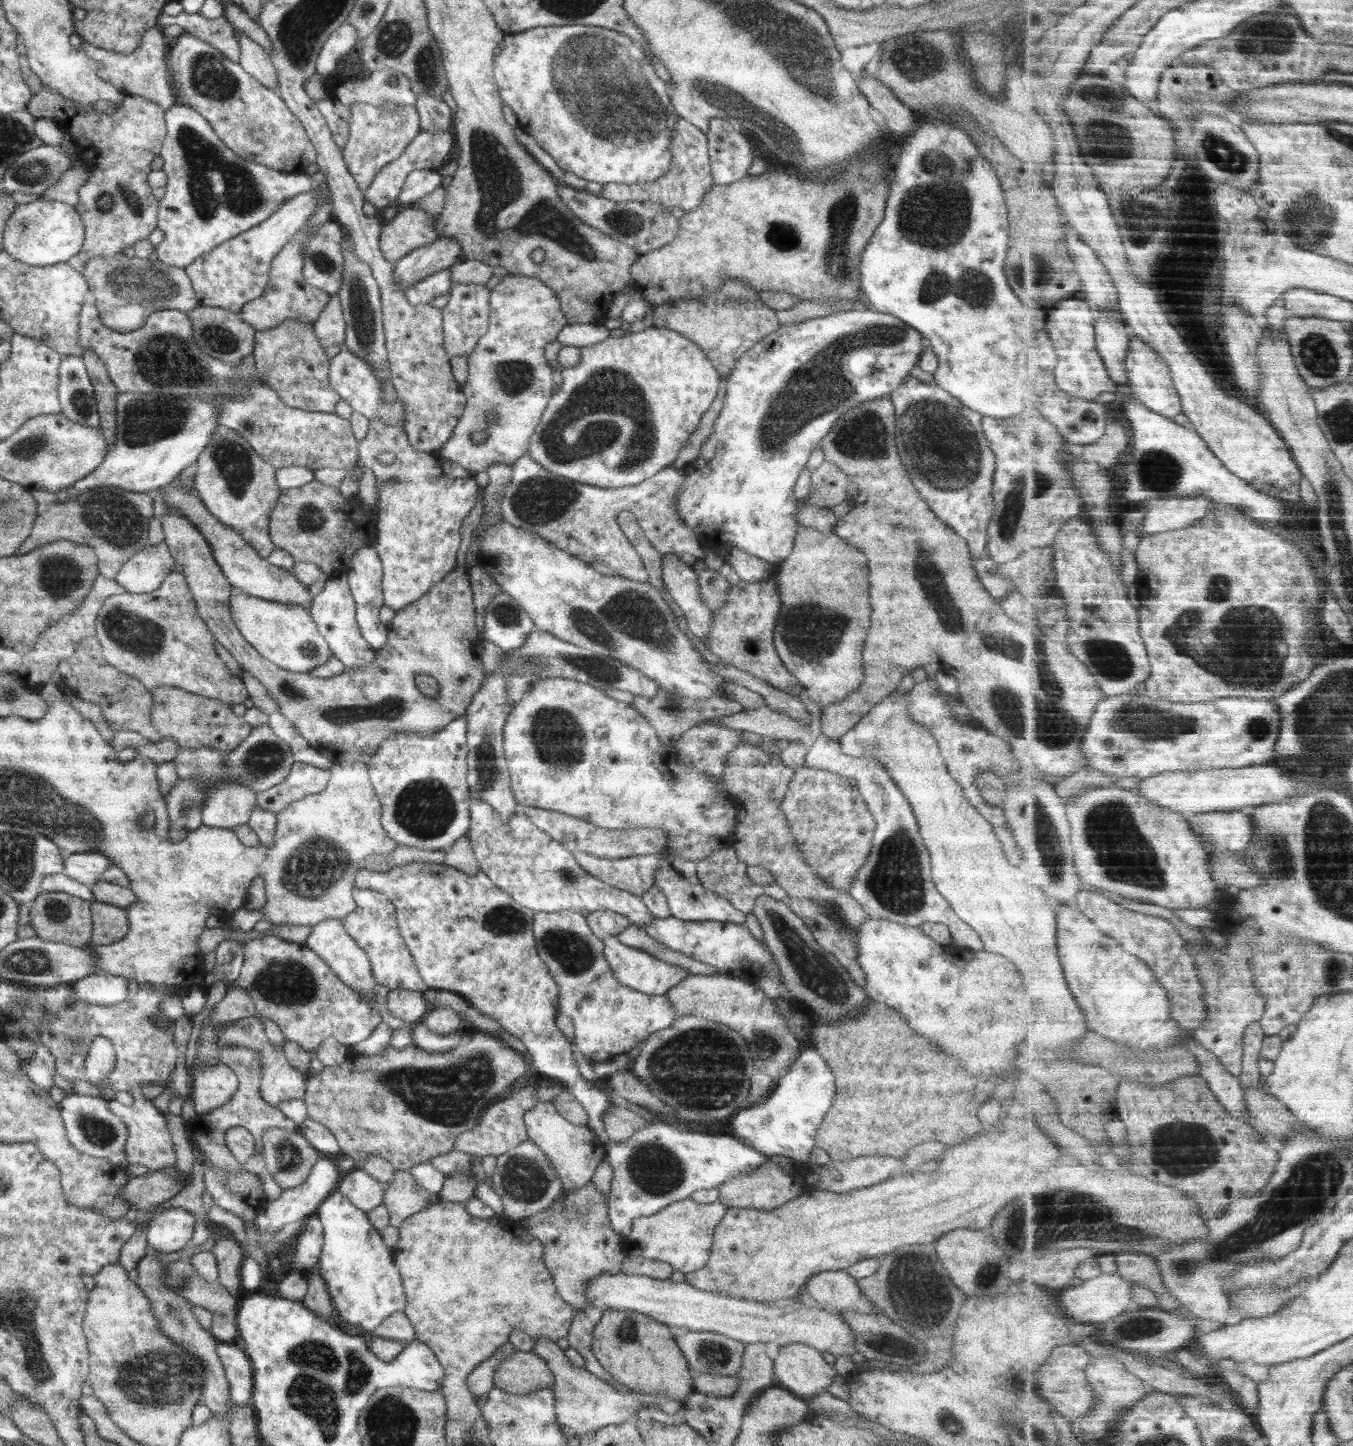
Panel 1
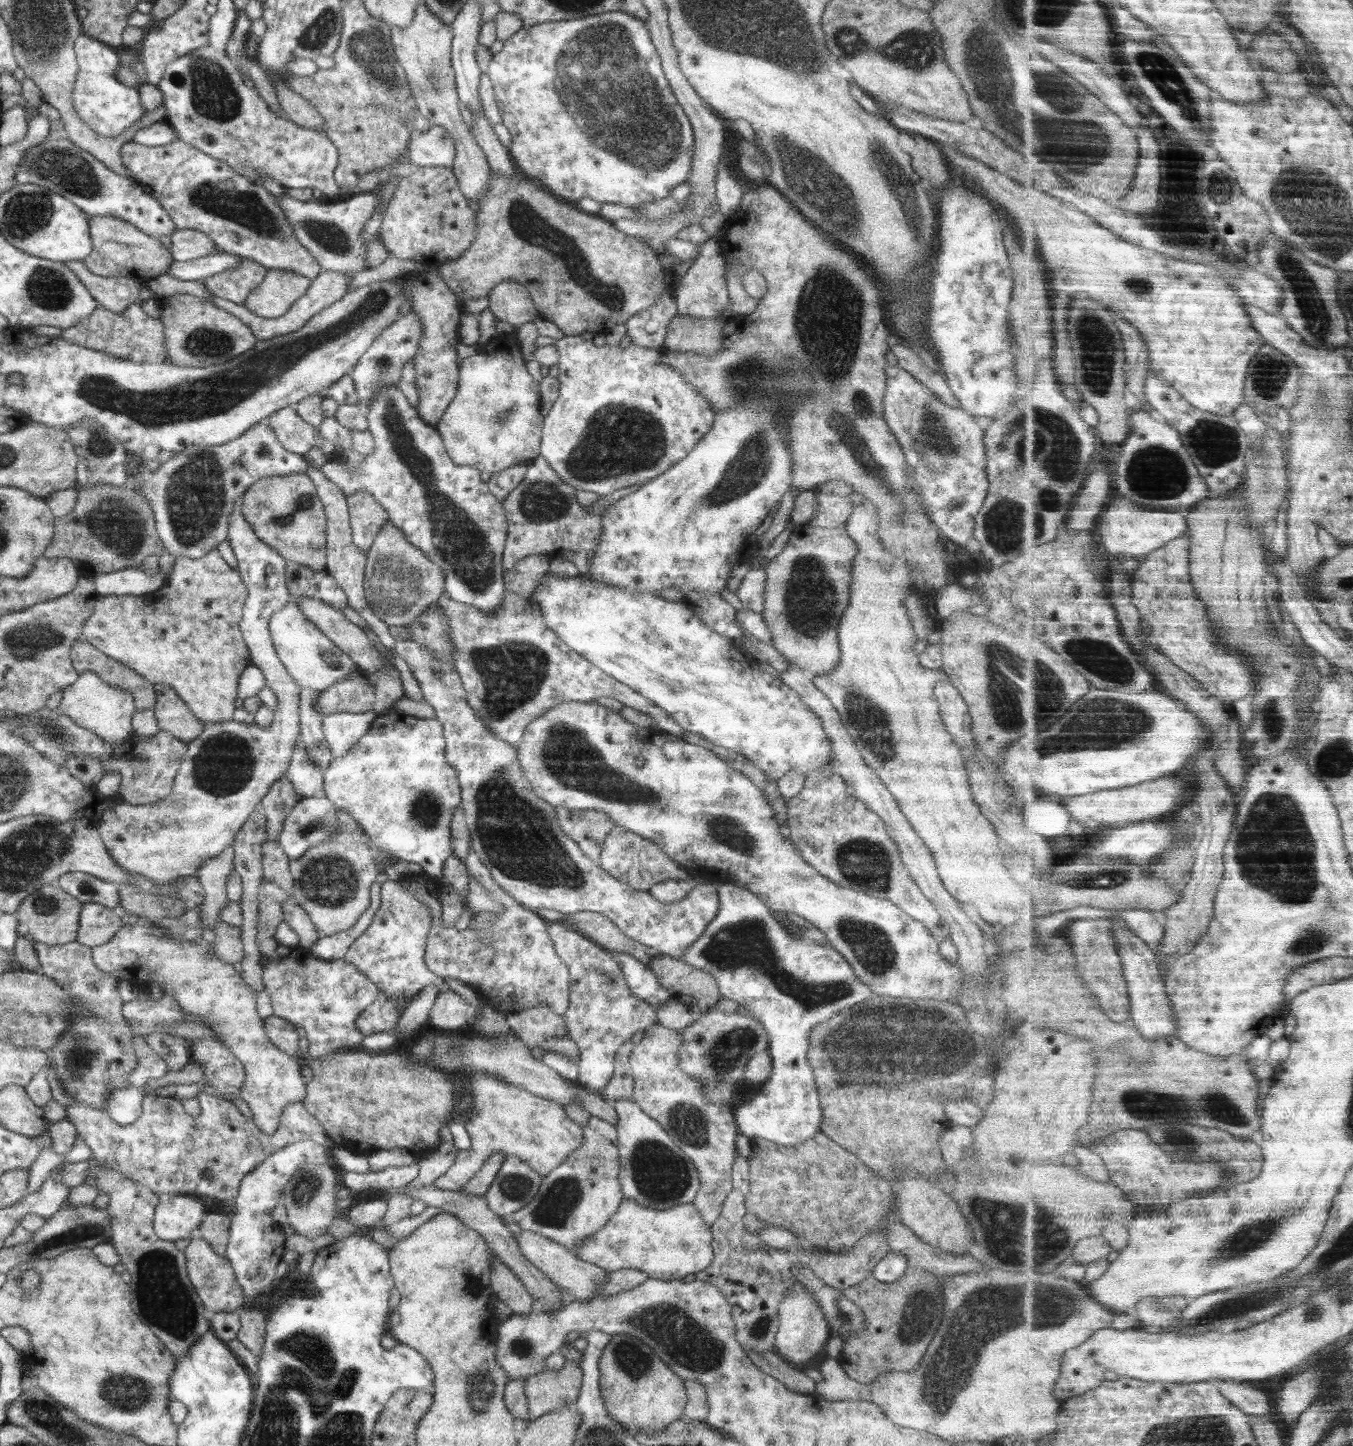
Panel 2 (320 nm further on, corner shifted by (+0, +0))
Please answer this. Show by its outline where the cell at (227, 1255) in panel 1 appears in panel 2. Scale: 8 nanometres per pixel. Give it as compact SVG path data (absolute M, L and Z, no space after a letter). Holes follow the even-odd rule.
M207 1212L196 1235L210 1244L212 1250L226 1258L226 1248L229 1242L231 1215Z

